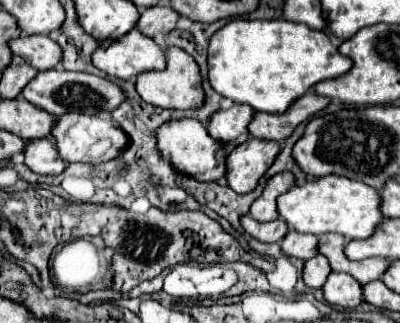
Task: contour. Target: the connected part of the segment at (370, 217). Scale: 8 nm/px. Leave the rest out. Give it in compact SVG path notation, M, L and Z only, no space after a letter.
M320 176L306 184L296 184L286 194L278 196L278 214L282 220L286 220L288 228L304 234L324 234L324 232L336 232L346 236L348 240L356 238L368 238L374 234L376 226L382 220L380 212L380 196L374 188L368 184L362 184L358 180L350 180L344 176Z

